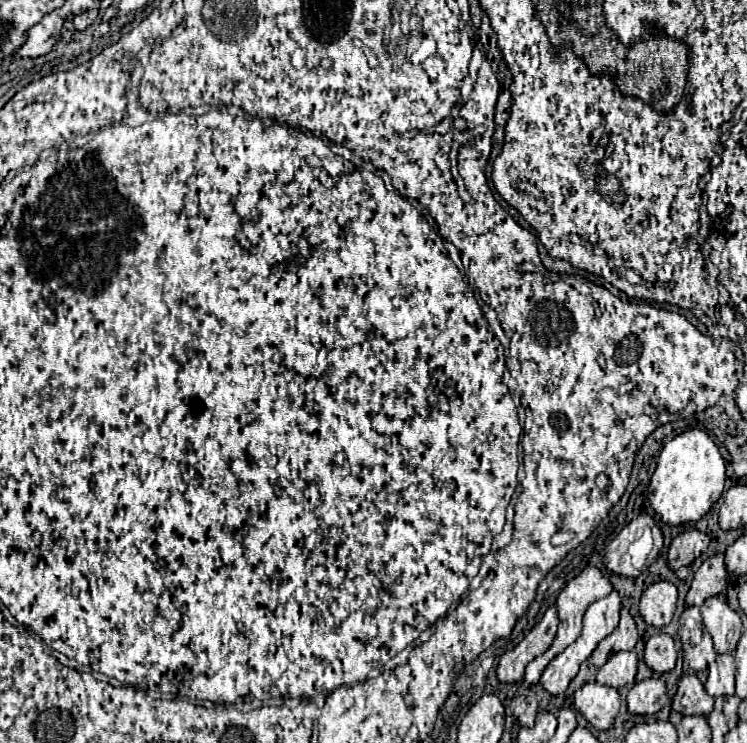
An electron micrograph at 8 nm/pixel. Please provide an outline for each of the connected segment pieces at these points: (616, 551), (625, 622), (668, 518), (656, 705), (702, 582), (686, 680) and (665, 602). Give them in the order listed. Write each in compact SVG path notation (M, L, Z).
M641 514L641 516L637 516L635 520L631 520L631 522L611 540L611 544L605 548L605 564L607 564L609 570L613 570L615 574L621 574L621 576L627 576L627 578L635 578L635 576L641 574L641 570L637 570L637 568L631 566L631 556L629 556L629 552L627 552L627 546L629 546L635 538L641 536L641 530L643 530L645 526L649 526L649 528L653 530L653 540L655 540L653 552L651 552L651 556L649 556L649 560L647 560L645 566L649 566L649 564L657 558L657 554L659 554L659 550L661 550L661 546L663 546L663 532L661 532L661 528L657 526L657 522L653 520L653 516Z
M623 608L621 610L621 622L619 626L615 628L613 634L609 634L599 646L597 650L591 654L591 664L593 666L601 666L607 662L607 658L615 652L623 652L623 650L633 650L635 644L637 644L637 626L635 626L635 620L631 618L629 614L629 608Z
M687 430L667 442L657 458L657 468L649 484L653 510L669 524L697 522L719 500L725 484L725 460L717 444L703 430Z
M645 678L635 682L635 686L627 694L627 706L631 714L657 714L669 700L667 686L661 678Z
M715 554L707 558L695 572L691 590L687 592L687 604L701 606L705 598L723 594L727 588L727 580L729 580L729 572L725 568L723 554Z
M685 674L679 680L677 694L673 696L673 710L681 714L709 714L713 698L705 692L703 682L695 674Z
M661 580L651 584L643 592L639 612L647 624L663 628L671 622L675 606L677 606L677 586L673 582Z

